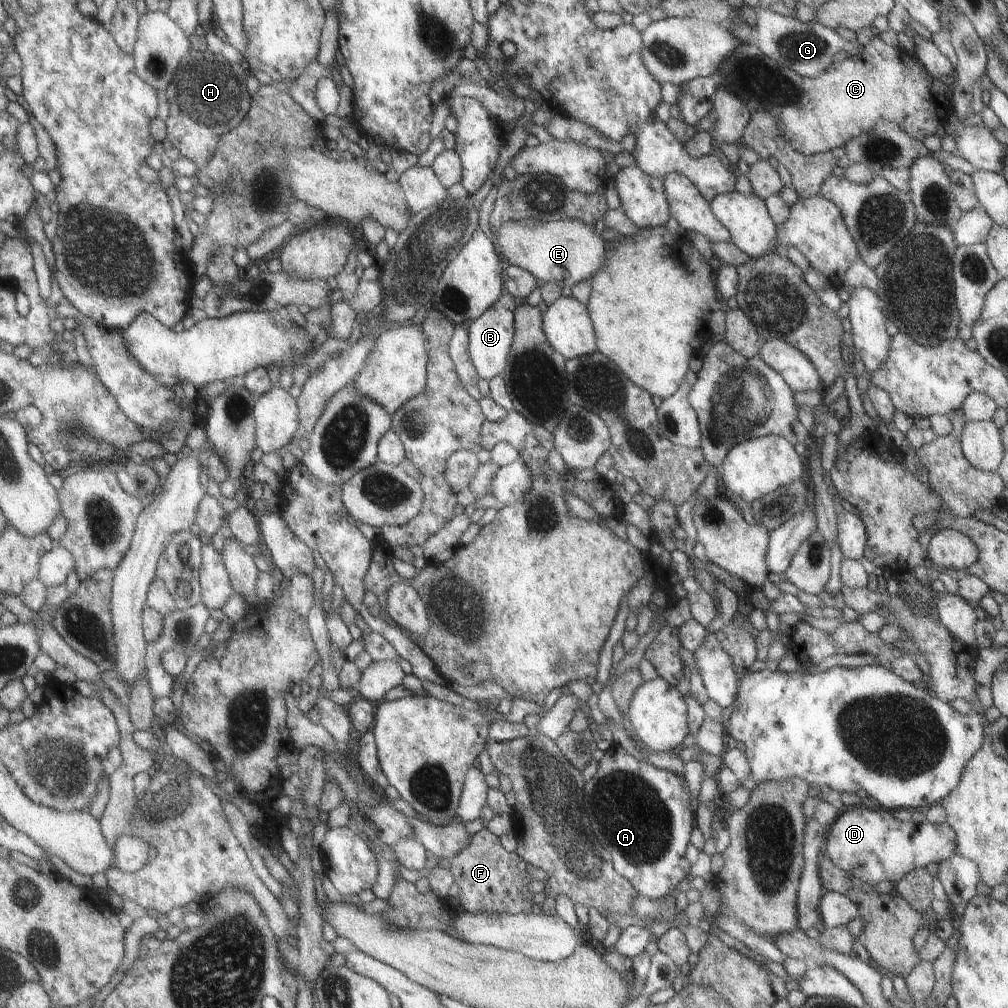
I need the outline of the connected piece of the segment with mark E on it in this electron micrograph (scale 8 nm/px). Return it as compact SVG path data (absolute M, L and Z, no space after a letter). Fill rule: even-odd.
M508 220L502 222L496 230L495 244L507 264L527 270L540 284L558 282L560 286L573 287L582 280L590 280L596 272L600 272L606 264L606 241L594 230L592 224L580 220Z

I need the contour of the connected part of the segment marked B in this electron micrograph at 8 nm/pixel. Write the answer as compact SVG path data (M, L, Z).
M502 292L501 298L489 311L471 322L470 354L472 354L474 368L477 369L478 376L487 381L500 375L506 366L508 352L510 352L513 341L516 308L514 297Z

